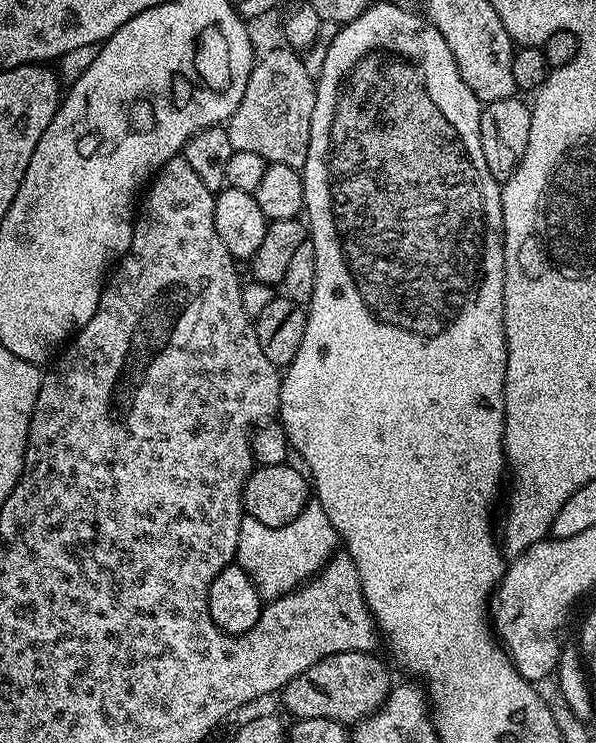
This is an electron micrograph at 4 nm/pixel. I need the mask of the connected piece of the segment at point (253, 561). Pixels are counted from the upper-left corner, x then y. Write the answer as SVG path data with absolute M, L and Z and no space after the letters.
M245 515L244 521L240 523L235 563L252 579L265 601L293 592L323 570L324 565L332 559L338 544L334 526L330 526L330 522L323 518L308 519L281 528L271 528L262 526L262 522L253 516Z

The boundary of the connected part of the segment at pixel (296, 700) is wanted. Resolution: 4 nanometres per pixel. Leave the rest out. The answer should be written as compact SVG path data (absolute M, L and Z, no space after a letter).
M343 652L330 654L322 662L314 662L310 670L302 670L298 678L282 690L284 708L296 720L306 718L330 718L345 726L355 725L367 716L374 715L388 699L394 687L394 679L388 668L372 652Z

